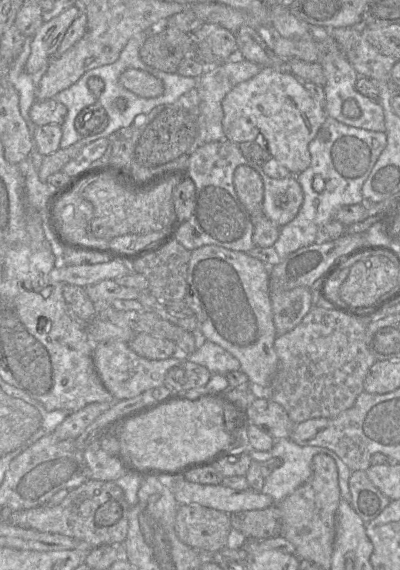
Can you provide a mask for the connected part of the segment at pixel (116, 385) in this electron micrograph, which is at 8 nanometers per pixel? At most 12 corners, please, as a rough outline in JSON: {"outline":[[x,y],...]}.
{"outline":[[125,342],[93,345],[104,387],[124,400],[163,386],[181,364],[149,360]]}

